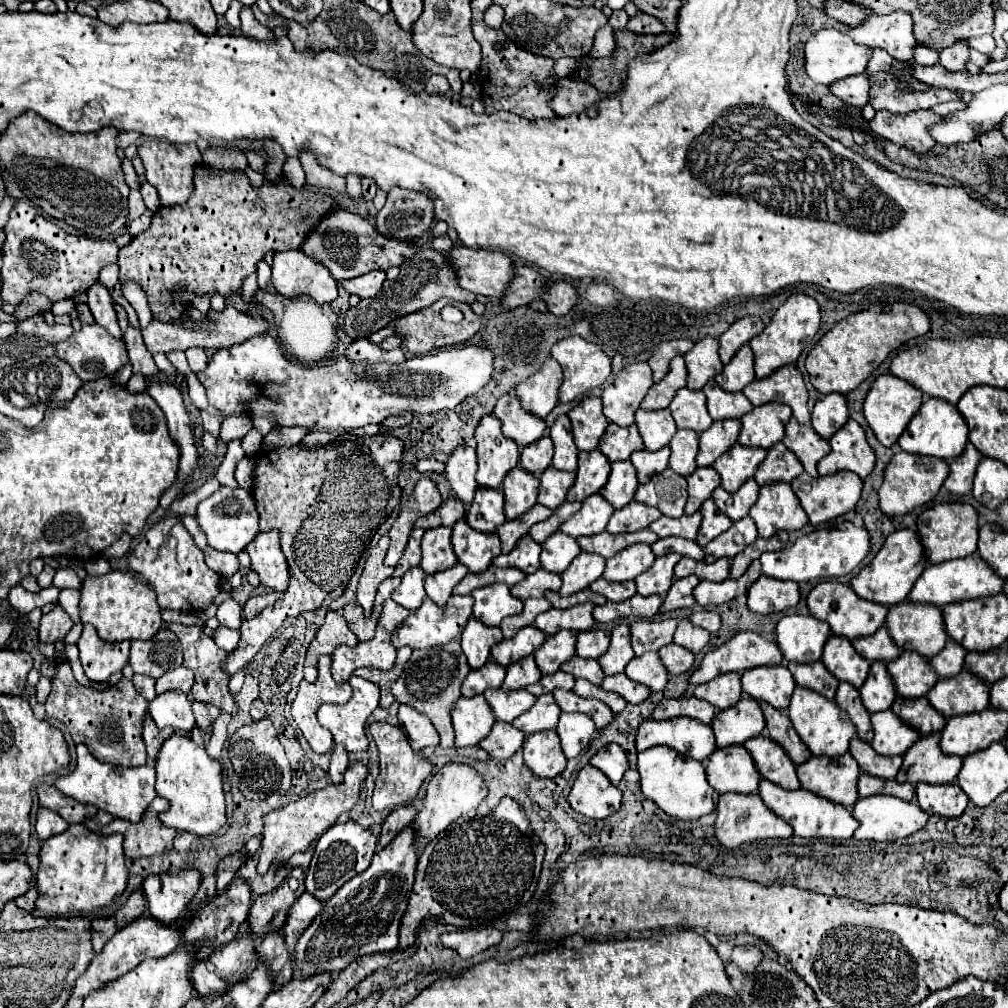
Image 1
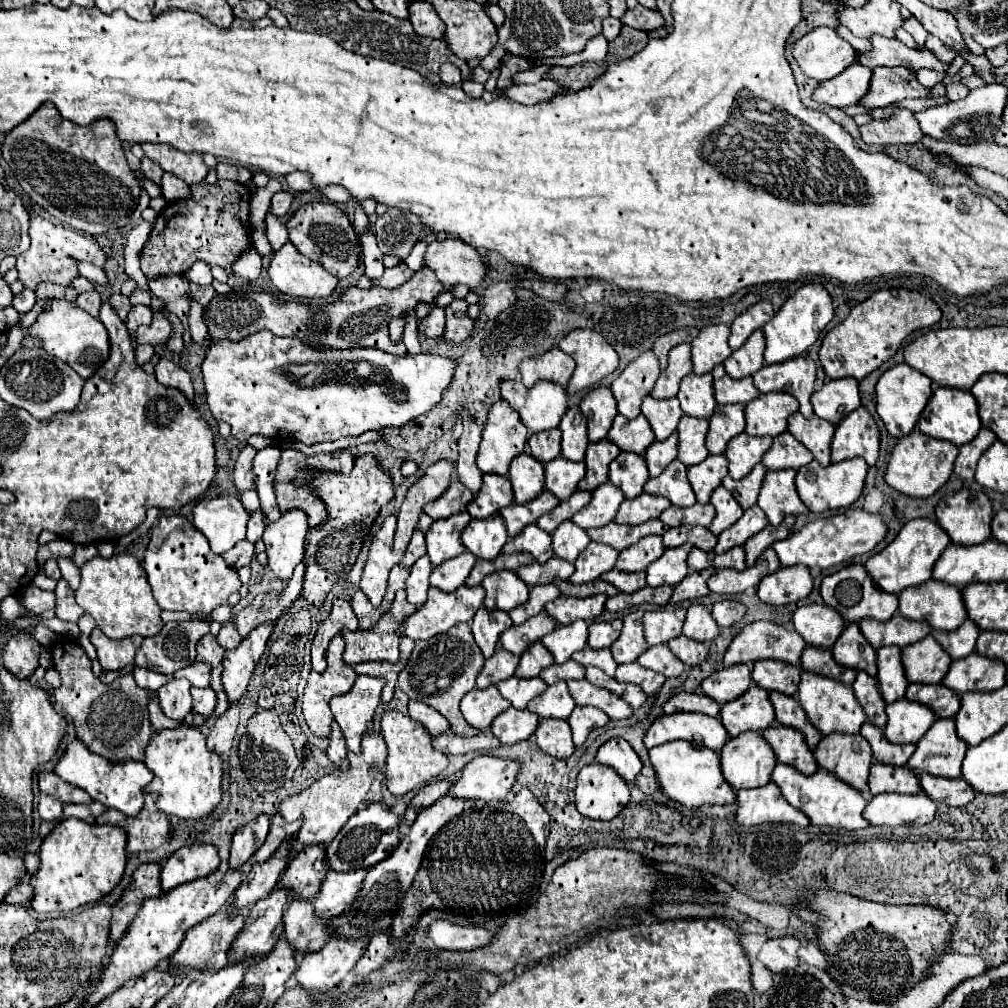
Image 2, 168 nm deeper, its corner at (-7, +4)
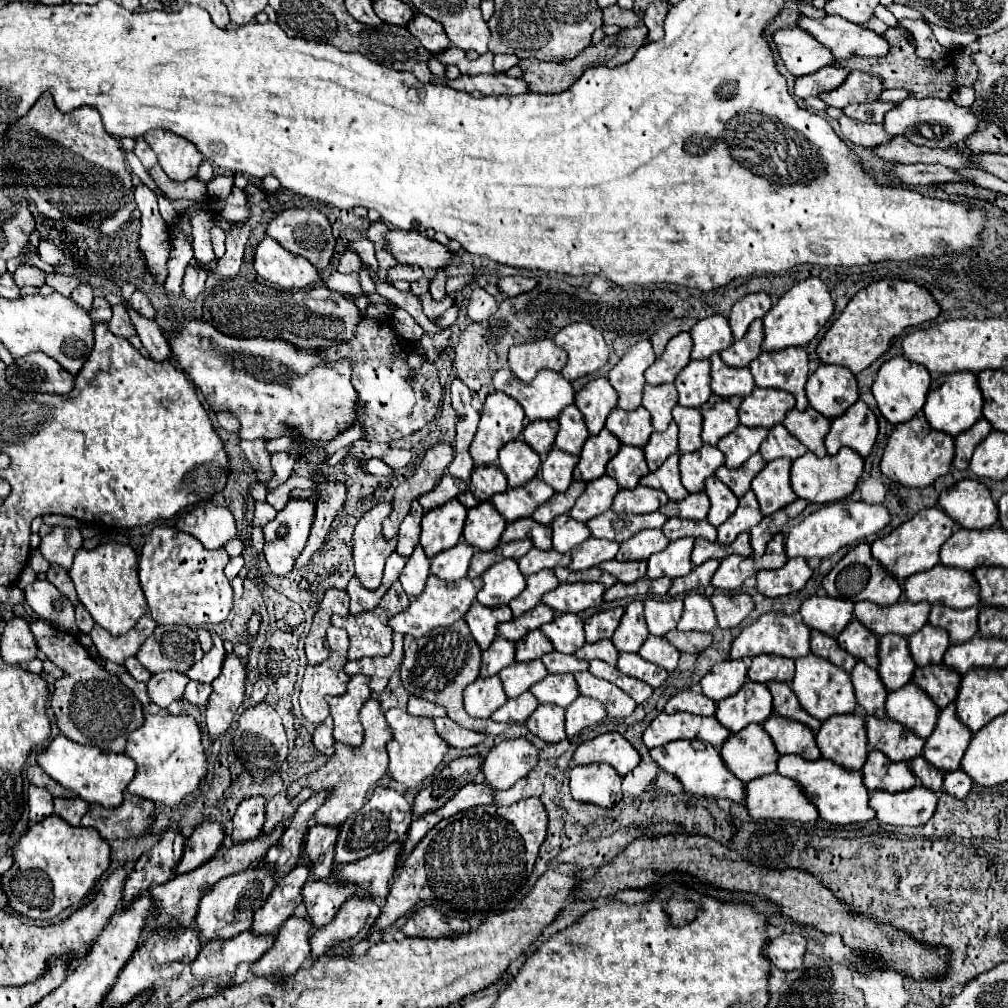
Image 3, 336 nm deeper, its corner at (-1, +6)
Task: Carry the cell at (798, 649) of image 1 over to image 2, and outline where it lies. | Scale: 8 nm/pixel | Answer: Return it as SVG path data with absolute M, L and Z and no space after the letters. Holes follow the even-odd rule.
M804 605L794 613L794 627L808 645L832 649L846 627L846 621L828 605Z

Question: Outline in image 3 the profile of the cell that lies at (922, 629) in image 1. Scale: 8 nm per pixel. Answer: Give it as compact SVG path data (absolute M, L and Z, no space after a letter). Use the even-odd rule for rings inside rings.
M938 563L930 571L910 575L904 581L904 597L910 603L926 601L950 609L968 609L978 605L978 583L972 573Z

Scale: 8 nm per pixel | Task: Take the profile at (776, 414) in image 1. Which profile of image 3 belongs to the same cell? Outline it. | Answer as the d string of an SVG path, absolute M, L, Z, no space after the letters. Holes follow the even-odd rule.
M754 389L744 397L738 415L746 427L772 429L786 419L786 413L794 409L794 397L782 389Z

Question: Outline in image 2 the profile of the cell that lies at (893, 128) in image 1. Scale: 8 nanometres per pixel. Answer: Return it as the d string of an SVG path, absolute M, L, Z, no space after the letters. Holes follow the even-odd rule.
M896 109L890 119L870 121L858 131L866 145L914 145L922 137L908 109Z

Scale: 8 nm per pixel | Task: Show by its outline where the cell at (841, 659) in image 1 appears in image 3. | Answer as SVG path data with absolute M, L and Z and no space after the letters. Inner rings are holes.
M852 619L836 641L858 661L868 663L872 669L878 669L878 637L870 635L870 631L858 623L858 619Z

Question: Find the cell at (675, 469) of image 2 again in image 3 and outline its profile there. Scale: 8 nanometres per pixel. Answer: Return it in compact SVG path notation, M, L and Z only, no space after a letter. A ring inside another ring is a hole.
M670 455L654 473L648 473L640 485L660 489L668 495L670 501L680 501L688 495L684 485L680 483L680 471L678 471L678 455Z

